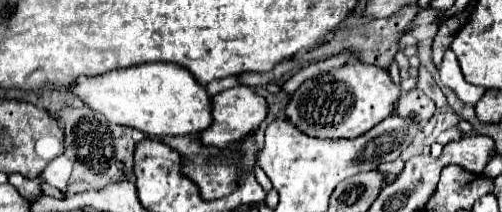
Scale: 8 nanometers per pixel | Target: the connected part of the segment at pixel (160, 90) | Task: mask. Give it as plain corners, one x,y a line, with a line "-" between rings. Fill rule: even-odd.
140,64
126,70
114,70
96,78
78,78
70,94
80,96
86,106
102,114
106,120
130,128
138,128
148,136
182,136
200,134
212,124
212,98
206,86
198,84
186,68
178,64

